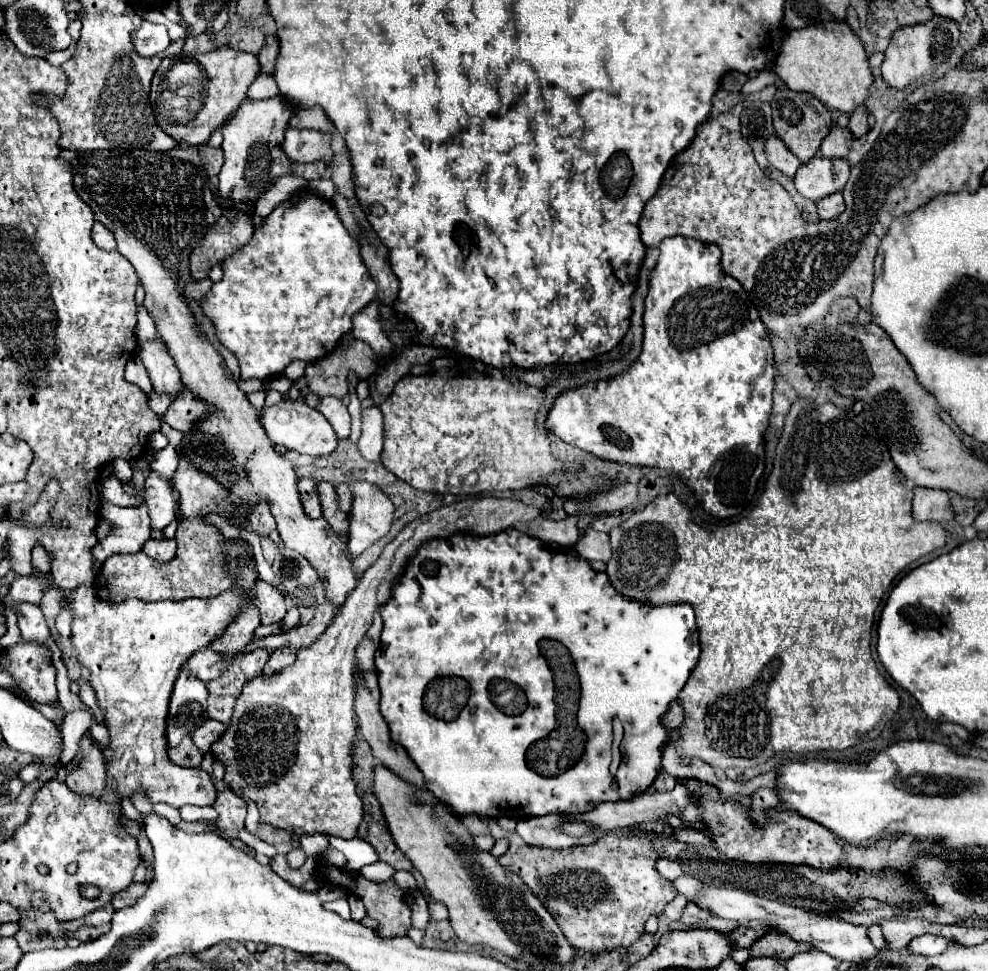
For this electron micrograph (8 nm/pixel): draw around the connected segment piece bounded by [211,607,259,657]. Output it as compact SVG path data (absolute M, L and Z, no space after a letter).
M247 607L227 629L225 635L221 635L219 639L215 639L211 643L211 649L217 653L227 653L229 657L233 657L235 653L239 653L245 645L249 645L249 641L253 641L253 631L259 627L259 615L255 607Z

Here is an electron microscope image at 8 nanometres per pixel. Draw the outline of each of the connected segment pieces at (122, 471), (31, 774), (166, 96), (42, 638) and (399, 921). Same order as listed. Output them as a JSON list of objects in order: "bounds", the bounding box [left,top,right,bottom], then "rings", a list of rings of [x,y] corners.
[{"bounds":[114,458,132,483],"rings":[[[116,458],[114,460],[114,470],[118,476],[121,476],[121,483],[127,483],[129,480],[132,479],[132,470],[130,470],[130,461]]]},{"bounds":[18,763,40,784],"rings":[[[31,763],[27,766],[25,766],[19,773],[18,776],[19,778],[25,783],[28,784],[35,779],[38,778],[40,775],[40,769],[37,766],[38,764],[36,763]]]},{"bounds":[149,47,257,147],"rings":[[[219,47],[211,53],[197,55],[197,59],[179,57],[173,61],[173,67],[161,63],[151,81],[149,95],[157,125],[183,147],[205,145],[211,133],[247,99],[247,87],[255,81],[257,73],[257,57],[231,47]]]},{"bounds":[15,603,51,651],"rings":[[[19,603],[19,605],[15,605],[15,609],[17,609],[17,619],[19,619],[19,629],[21,629],[23,641],[41,645],[43,649],[51,651],[51,647],[49,647],[51,633],[49,633],[49,625],[47,625],[41,609],[31,603]]]},{"bounds":[319,867,411,939],"rings":[[[325,867],[325,869],[319,869],[319,875],[329,881],[329,883],[341,883],[345,887],[345,891],[357,895],[363,903],[365,903],[365,909],[367,909],[367,917],[375,919],[377,921],[377,935],[379,937],[385,937],[385,939],[393,939],[393,937],[403,937],[405,931],[411,927],[411,911],[409,911],[409,905],[405,903],[405,893],[393,883],[393,879],[385,881],[385,883],[371,883],[367,879],[363,879],[361,875],[351,875],[351,873],[341,873],[339,867]]]}]

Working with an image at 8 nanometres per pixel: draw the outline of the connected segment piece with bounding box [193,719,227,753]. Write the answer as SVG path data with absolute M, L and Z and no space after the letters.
M207 719L195 733L193 733L193 743L199 747L199 751L207 753L211 749L211 745L225 733L227 725L219 723L219 721L213 721L213 719Z

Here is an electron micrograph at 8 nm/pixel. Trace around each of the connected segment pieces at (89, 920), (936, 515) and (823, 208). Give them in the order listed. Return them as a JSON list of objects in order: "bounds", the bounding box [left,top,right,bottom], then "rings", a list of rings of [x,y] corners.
[{"bounds":[81,905,113,927],"rings":[[[107,905],[107,907],[103,907],[103,909],[97,909],[97,911],[89,913],[89,915],[85,915],[85,917],[81,919],[81,923],[83,923],[83,925],[95,925],[95,927],[99,927],[99,925],[111,923],[111,915],[113,915],[113,907]]]},{"bounds":[913,487,953,523],"rings":[[[915,487],[913,519],[915,521],[937,521],[937,523],[951,521],[953,507],[951,507],[947,491]]]},{"bounds":[817,193,845,221],"rings":[[[833,193],[821,201],[817,201],[817,211],[819,217],[823,221],[831,221],[835,217],[839,217],[845,211],[845,203],[843,203],[843,195],[841,193]]]}]

